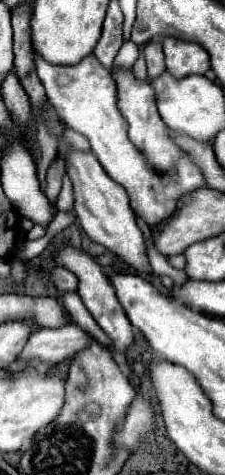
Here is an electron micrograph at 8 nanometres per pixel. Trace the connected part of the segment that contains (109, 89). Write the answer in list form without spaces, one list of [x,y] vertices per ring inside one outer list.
[[[35,53],[35,65],[37,75],[47,91],[47,99],[59,119],[69,129],[89,139],[91,153],[99,159],[107,175],[127,189],[133,211],[137,211],[149,225],[157,225],[161,219],[167,219],[175,211],[179,195],[203,185],[203,175],[199,167],[191,163],[187,153],[183,153],[177,165],[177,181],[171,181],[165,173],[157,173],[145,165],[145,157],[127,137],[127,123],[117,109],[117,89],[111,71],[101,67],[93,55],[87,55],[77,65],[51,65],[39,53]]]

